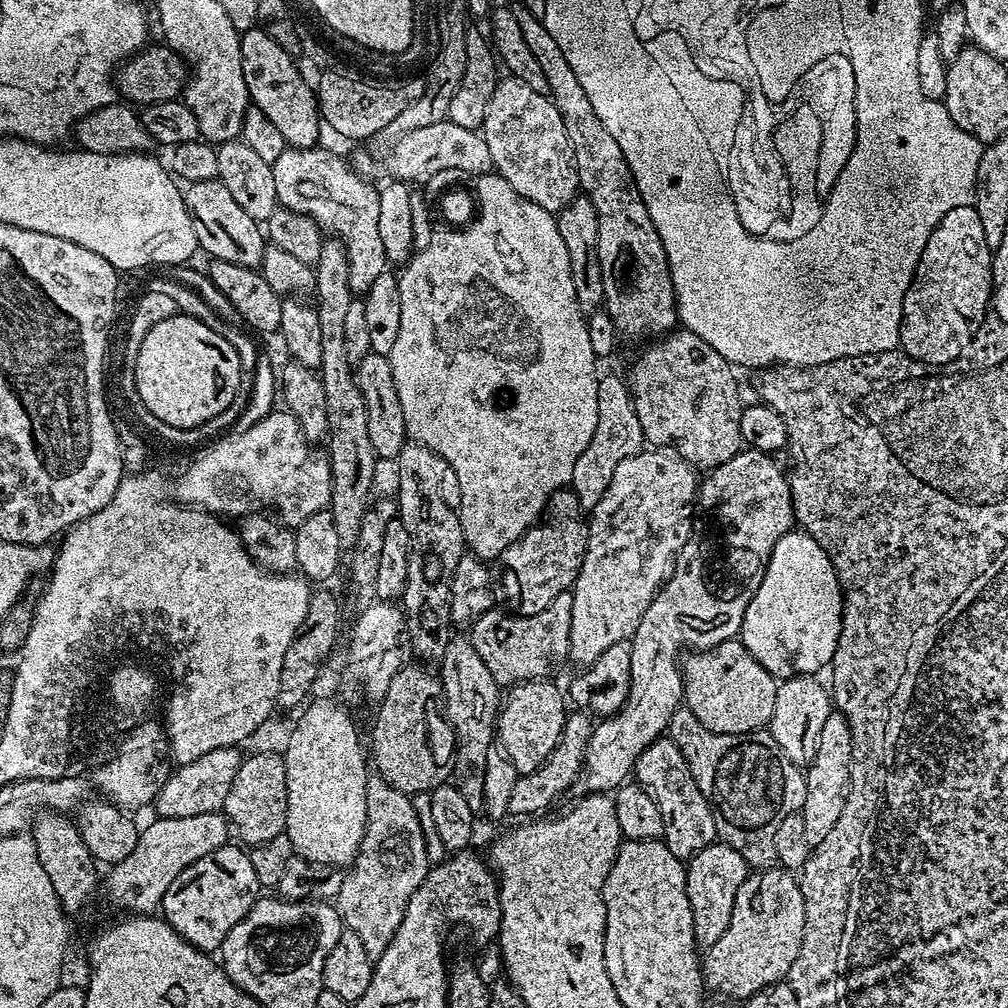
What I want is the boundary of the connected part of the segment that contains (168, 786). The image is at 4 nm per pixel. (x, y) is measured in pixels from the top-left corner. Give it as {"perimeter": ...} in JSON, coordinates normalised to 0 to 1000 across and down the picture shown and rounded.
{"perimeter":[[[237,741],[208,744],[208,748],[192,752],[192,756],[178,759],[157,784],[153,795],[154,809],[159,812],[189,812],[192,808],[219,805],[224,788],[228,788],[228,780],[238,763],[238,745]]]}

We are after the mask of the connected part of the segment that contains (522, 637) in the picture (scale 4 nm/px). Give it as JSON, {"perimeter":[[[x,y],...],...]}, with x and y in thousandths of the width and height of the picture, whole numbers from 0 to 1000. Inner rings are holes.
{"perimeter":[[[566,586],[554,587],[552,592],[543,596],[539,600],[541,603],[537,607],[532,607],[529,611],[506,611],[495,604],[489,603],[482,609],[478,609],[467,620],[464,632],[470,645],[474,648],[474,653],[482,657],[482,665],[492,674],[493,680],[511,681],[518,679],[522,675],[535,675],[541,670],[540,662],[544,659],[544,654],[551,647],[561,648],[565,637],[565,613],[567,612],[567,589]]]}

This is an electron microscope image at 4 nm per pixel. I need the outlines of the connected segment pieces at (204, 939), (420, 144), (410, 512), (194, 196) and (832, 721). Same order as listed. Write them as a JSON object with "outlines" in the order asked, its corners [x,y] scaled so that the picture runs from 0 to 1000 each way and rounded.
{"outlines":[[[[230,840],[214,841],[204,847],[204,851],[196,851],[196,855],[185,859],[185,863],[169,875],[169,883],[163,888],[162,912],[182,933],[199,944],[210,946],[217,942],[224,927],[244,911],[260,885],[245,844],[241,840]]],[[[444,118],[431,121],[431,125],[415,125],[415,129],[407,129],[407,133],[388,144],[386,151],[389,151],[385,155],[385,171],[389,174],[386,176],[393,181],[413,182],[413,185],[420,185],[438,169],[458,169],[468,177],[489,170],[486,145],[482,145],[479,134],[471,127],[450,125]]],[[[402,439],[394,452],[397,462],[397,482],[393,491],[394,515],[400,520],[400,526],[405,536],[404,573],[401,586],[398,588],[397,599],[401,604],[401,614],[404,617],[403,629],[406,644],[423,659],[436,658],[441,651],[442,641],[448,632],[447,607],[445,605],[445,577],[453,563],[454,558],[461,551],[460,527],[453,505],[444,501],[442,490],[448,486],[453,476],[449,463],[434,448],[427,446],[421,440]]],[[[217,177],[204,181],[192,181],[182,188],[185,208],[190,217],[195,243],[202,246],[211,258],[232,260],[236,264],[257,267],[264,241],[263,231],[259,223],[236,200],[232,200],[228,188],[220,185]]],[[[827,704],[815,720],[815,732],[812,732],[812,744],[806,757],[801,759],[802,787],[796,803],[800,815],[800,831],[803,838],[809,839],[827,823],[831,812],[841,795],[841,784],[845,780],[845,725],[841,713]]]]}

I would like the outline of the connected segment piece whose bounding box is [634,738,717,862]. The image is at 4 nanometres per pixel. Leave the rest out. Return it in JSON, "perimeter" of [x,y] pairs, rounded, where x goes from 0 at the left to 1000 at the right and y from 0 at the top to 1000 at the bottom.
{"perimeter":[[[656,732],[649,735],[641,744],[637,744],[629,763],[629,770],[646,785],[655,800],[655,807],[659,813],[657,832],[663,838],[665,847],[682,855],[700,839],[708,836],[711,828],[710,812],[706,809],[706,802],[702,799],[702,793],[698,791],[696,784],[692,784],[681,752],[675,747],[675,742],[669,740],[667,734]]]}

